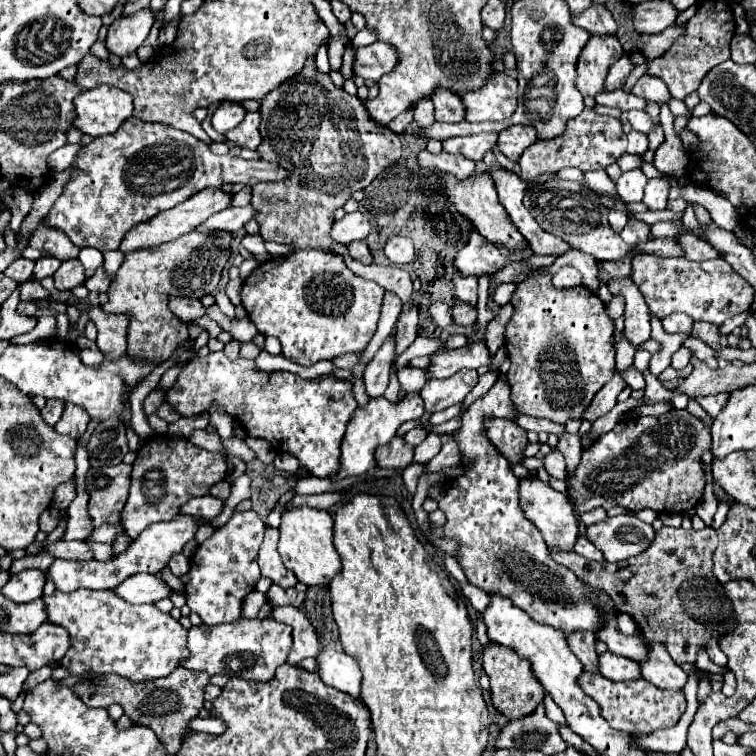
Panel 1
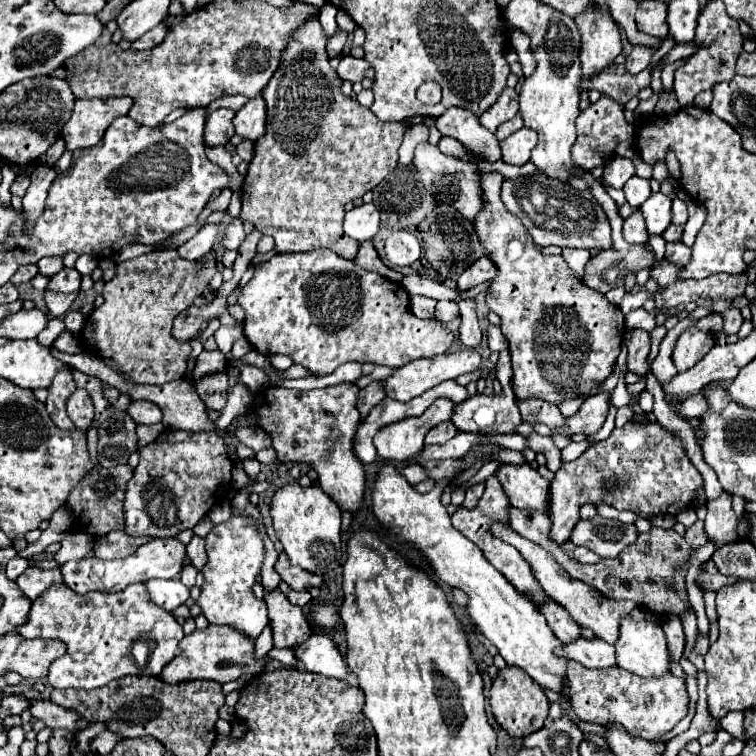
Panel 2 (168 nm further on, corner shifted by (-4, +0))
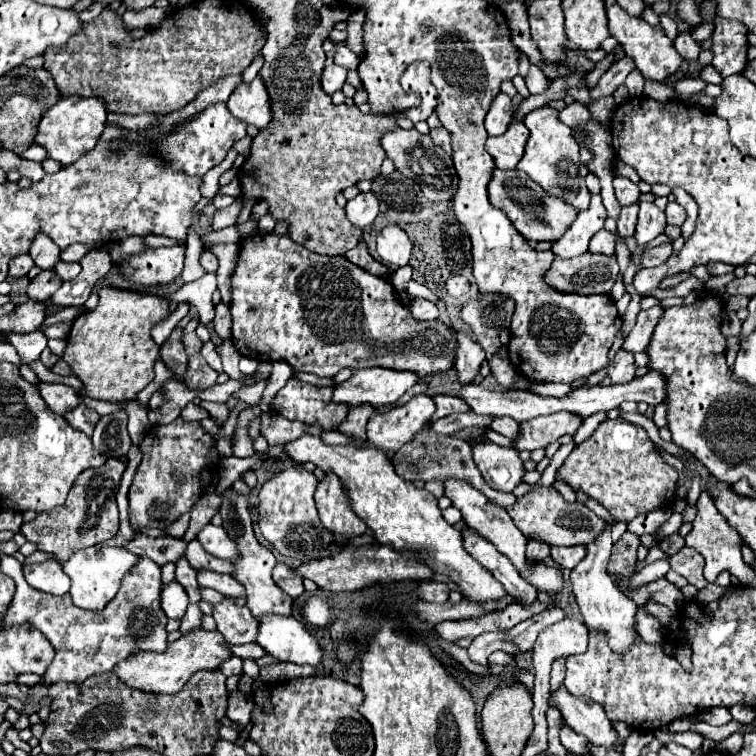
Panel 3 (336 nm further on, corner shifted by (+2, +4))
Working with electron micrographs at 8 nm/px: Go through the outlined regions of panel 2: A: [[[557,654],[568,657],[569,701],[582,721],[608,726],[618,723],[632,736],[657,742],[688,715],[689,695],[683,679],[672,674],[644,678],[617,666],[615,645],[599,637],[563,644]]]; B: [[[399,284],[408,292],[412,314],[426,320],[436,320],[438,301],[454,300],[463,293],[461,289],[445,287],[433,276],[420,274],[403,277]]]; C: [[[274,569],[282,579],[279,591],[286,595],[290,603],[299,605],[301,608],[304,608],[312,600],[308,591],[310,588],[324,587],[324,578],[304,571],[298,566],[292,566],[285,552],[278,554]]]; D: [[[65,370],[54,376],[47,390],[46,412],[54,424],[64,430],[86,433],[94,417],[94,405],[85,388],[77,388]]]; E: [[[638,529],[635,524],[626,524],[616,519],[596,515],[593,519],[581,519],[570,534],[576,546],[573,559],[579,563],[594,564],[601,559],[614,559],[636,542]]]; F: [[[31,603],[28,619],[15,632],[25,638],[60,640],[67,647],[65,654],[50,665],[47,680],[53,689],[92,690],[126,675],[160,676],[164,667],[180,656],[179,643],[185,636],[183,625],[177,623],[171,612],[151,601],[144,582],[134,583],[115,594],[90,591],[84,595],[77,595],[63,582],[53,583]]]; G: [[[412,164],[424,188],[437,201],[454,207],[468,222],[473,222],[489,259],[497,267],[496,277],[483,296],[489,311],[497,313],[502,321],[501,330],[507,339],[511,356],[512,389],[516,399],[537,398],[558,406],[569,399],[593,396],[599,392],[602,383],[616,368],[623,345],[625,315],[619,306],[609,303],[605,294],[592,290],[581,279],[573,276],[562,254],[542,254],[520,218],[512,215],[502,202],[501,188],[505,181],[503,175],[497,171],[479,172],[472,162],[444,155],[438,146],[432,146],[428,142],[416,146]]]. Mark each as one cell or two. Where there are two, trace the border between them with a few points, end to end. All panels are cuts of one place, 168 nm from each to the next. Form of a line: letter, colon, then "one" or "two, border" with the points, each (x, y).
A: two, border (569, 660), (575, 659), (589, 668), (616, 666)
B: two, border (409, 296), (416, 293), (423, 294), (437, 301)
C: two, border (282, 581), (295, 590), (307, 590)
D: two, border (76, 387), (63, 405), (75, 429)
E: two, border (576, 546), (585, 546), (593, 550), (601, 558)
F: one
G: two, border (480, 172), (483, 206), (473, 218), (473, 222)

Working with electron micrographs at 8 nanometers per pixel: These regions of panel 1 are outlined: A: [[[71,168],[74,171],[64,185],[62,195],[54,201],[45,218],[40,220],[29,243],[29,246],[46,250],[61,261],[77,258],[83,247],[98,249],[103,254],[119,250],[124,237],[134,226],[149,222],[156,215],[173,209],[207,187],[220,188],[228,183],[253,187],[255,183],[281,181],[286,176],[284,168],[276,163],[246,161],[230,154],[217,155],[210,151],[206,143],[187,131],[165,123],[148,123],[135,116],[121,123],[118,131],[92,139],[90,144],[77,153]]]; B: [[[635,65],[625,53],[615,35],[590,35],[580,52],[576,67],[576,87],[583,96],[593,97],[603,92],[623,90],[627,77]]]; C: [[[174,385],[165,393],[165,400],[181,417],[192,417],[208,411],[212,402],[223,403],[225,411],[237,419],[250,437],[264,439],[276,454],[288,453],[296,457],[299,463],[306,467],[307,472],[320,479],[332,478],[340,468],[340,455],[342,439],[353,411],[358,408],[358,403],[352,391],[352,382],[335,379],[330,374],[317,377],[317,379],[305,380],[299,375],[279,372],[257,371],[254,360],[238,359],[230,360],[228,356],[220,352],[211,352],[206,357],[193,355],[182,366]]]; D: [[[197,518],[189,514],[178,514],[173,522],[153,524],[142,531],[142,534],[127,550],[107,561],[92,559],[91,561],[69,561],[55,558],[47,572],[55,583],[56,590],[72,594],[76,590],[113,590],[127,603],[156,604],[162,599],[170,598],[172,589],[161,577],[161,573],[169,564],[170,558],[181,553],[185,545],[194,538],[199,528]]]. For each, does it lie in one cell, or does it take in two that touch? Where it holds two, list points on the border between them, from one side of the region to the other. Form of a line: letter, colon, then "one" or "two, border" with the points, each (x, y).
A: two, border (41, 221), (50, 229), (59, 230), (79, 249)
B: two, border (625, 53), (622, 53), (610, 65), (603, 80), (605, 91)
C: one
D: two, border (153, 574), (150, 572), (132, 574), (112, 589)

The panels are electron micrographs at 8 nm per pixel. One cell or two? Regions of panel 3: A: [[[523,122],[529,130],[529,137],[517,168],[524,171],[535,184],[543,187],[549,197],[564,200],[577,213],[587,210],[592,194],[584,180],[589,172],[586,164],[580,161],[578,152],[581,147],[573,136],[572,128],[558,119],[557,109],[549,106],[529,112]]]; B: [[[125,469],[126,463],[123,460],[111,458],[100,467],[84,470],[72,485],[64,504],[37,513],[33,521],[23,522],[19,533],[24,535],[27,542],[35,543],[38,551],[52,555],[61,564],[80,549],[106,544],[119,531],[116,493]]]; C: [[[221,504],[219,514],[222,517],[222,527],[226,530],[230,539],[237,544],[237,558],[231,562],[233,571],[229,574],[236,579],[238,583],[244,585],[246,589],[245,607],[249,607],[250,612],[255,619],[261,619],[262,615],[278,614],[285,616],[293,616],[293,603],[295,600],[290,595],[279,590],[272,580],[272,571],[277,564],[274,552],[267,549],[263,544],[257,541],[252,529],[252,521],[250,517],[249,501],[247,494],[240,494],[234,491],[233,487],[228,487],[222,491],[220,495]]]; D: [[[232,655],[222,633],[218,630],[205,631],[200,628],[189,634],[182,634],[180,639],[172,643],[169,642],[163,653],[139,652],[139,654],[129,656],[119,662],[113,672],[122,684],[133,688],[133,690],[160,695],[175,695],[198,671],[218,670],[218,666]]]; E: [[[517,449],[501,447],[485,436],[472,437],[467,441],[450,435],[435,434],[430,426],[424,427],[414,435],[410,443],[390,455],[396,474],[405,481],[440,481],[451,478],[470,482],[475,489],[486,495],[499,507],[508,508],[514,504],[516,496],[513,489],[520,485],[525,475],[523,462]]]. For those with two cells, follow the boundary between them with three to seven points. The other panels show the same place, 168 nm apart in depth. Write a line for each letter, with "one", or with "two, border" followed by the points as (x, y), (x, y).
A: one
B: one
C: one
D: one
E: two, border (467, 441), (471, 450), (471, 458), (483, 480), (493, 488), (511, 493)

